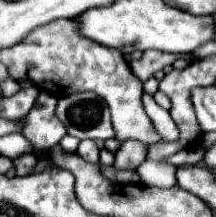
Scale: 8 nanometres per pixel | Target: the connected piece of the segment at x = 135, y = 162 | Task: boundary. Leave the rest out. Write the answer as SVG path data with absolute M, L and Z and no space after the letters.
M123 141L121 149L115 153L117 169L137 169L147 159L147 147L141 141Z

